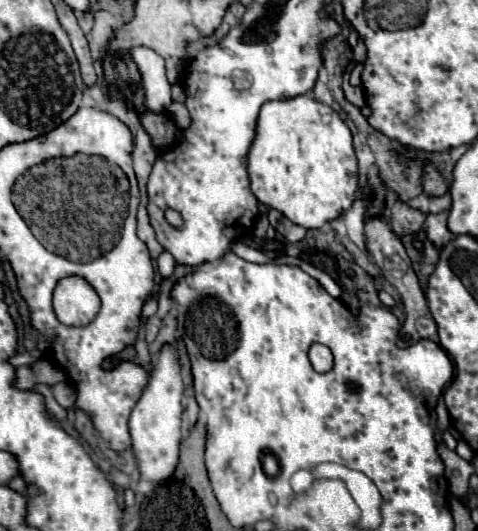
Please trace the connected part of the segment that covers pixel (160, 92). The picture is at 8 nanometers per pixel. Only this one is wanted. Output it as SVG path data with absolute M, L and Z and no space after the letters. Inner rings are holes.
M140 46L138 48L138 58L134 58L142 72L144 80L144 90L146 90L146 104L156 110L164 112L172 104L172 94L170 94L170 84L166 80L166 68L164 68L164 58L158 56L154 50Z

